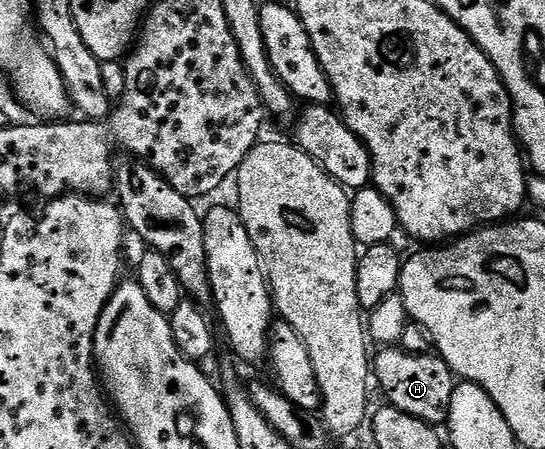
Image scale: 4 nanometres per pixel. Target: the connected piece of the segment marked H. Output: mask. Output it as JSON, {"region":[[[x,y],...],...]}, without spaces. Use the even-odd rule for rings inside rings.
{"region":[[[386,346],[373,357],[372,376],[382,387],[389,403],[408,416],[431,426],[445,425],[450,415],[450,403],[454,397],[456,377],[446,361],[437,354],[418,356],[414,352],[403,352],[401,347]]]}

